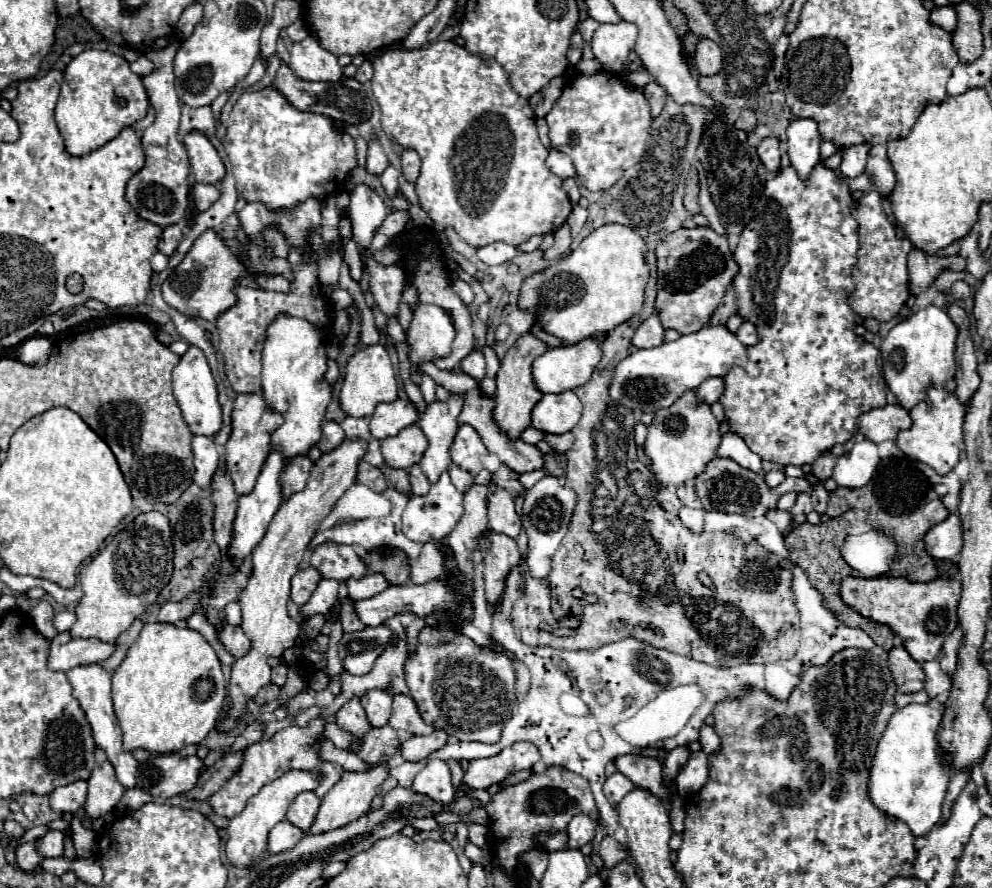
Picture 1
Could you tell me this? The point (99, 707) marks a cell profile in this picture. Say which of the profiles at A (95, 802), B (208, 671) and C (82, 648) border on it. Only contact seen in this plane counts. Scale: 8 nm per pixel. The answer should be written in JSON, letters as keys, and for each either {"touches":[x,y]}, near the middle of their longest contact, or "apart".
{"A":{"touches":[112,765]},"B":{"touches":[116,717]},"C":{"touches":[81,664]}}

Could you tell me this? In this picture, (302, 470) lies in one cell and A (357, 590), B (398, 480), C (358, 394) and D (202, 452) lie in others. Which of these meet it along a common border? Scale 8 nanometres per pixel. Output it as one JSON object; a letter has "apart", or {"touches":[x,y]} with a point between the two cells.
{"A":"apart","B":"apart","C":"apart","D":"apart"}

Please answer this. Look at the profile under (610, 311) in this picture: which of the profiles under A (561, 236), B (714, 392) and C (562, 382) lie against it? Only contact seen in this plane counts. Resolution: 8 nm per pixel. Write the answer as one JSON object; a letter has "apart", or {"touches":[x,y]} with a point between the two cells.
{"A":{"touches":[559,258]},"B":"apart","C":{"touches":[579,341]}}

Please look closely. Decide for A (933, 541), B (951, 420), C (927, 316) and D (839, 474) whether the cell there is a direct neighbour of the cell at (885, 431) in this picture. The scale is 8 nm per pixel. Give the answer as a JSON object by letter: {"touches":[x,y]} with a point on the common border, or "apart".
{"A":"apart","B":{"touches":[906,428]},"C":{"touches":[904,407]},"D":{"touches":[871,441]}}

